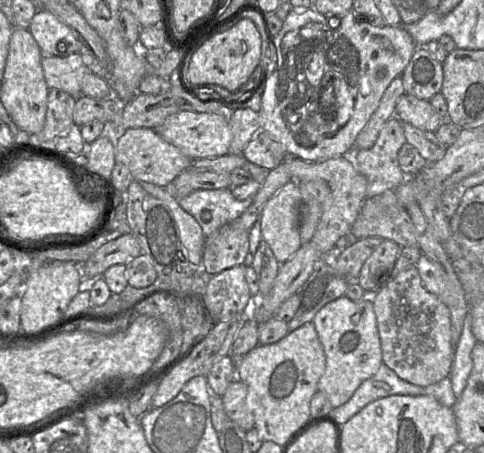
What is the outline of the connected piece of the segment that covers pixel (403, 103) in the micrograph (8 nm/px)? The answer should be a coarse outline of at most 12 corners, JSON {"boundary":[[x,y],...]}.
{"boundary":[[402,95],[396,117],[423,131],[445,122],[430,101]]}

